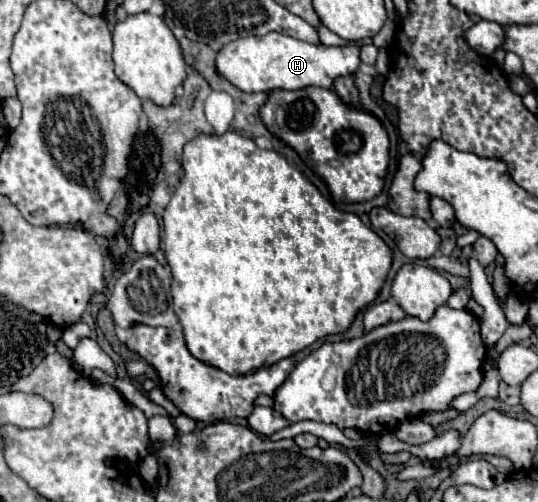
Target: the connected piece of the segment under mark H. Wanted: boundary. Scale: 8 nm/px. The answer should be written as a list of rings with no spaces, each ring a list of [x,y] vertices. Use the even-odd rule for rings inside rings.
[[[267,33],[263,37],[245,37],[227,43],[215,57],[217,73],[235,85],[241,91],[255,93],[255,91],[273,91],[273,89],[303,89],[309,85],[331,89],[335,77],[351,75],[357,71],[359,47],[369,41],[357,41],[357,45],[349,47],[325,47],[325,45],[311,45],[299,39],[293,39],[283,33]]]

